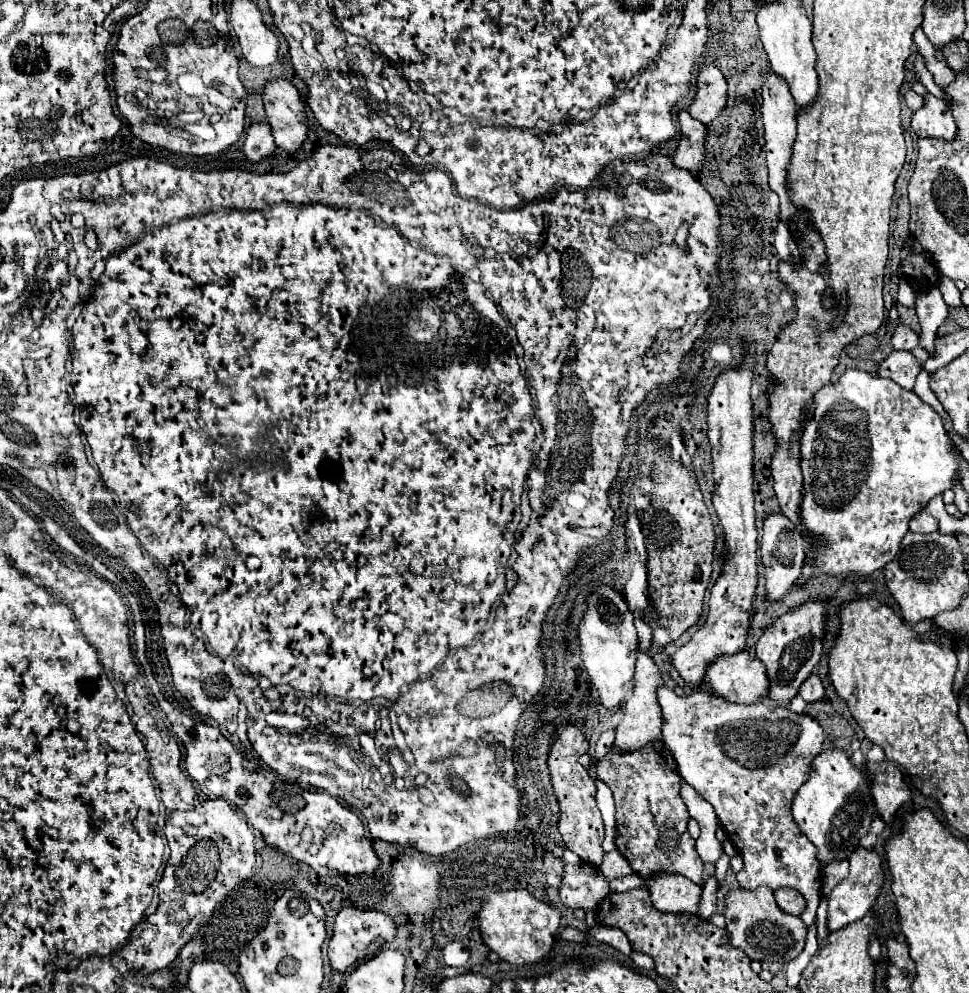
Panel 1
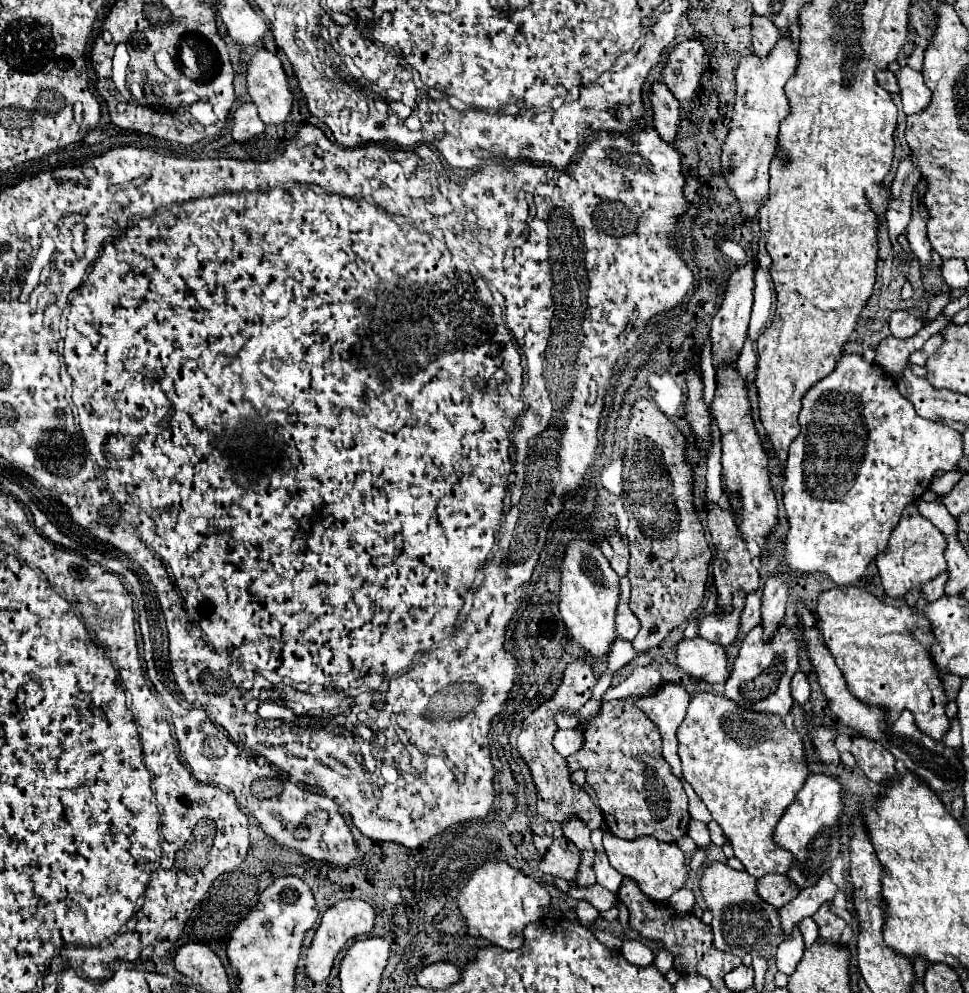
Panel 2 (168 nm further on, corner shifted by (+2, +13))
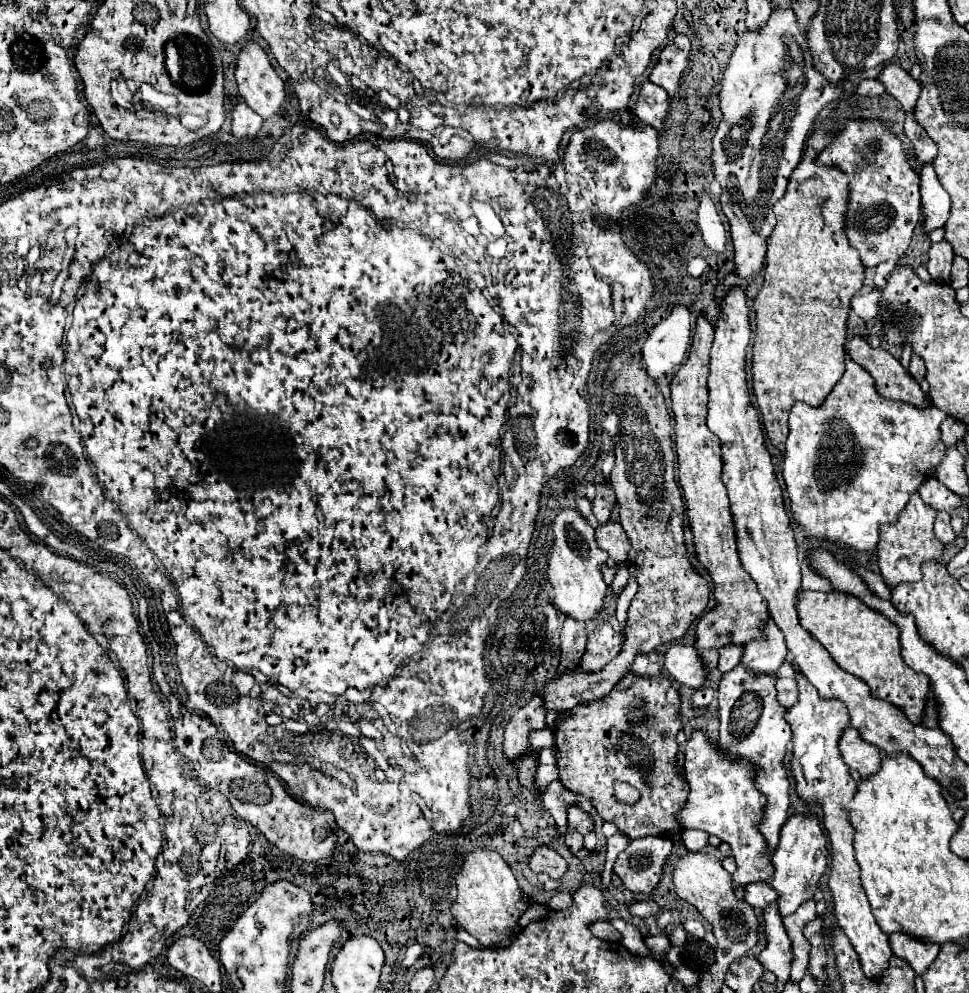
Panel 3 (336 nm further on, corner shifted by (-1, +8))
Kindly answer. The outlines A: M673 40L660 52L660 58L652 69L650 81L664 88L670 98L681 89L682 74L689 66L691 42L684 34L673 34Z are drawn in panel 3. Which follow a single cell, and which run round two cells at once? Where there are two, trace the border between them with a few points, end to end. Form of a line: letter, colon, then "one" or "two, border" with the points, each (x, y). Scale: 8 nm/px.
A: one

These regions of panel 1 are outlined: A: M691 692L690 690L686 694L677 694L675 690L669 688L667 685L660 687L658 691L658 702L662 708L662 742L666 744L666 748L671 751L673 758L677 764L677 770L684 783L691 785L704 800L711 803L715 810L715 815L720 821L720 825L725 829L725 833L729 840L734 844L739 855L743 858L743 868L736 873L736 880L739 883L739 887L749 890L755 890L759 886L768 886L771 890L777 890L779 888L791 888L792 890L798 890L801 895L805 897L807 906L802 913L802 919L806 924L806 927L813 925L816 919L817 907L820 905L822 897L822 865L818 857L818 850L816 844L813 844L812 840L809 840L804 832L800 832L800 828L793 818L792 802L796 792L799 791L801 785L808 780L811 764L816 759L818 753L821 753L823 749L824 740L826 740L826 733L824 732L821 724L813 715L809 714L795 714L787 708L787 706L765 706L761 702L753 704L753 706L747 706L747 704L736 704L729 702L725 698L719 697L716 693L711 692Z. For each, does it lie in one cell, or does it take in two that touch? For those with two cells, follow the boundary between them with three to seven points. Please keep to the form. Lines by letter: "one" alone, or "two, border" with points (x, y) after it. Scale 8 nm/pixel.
A: one

